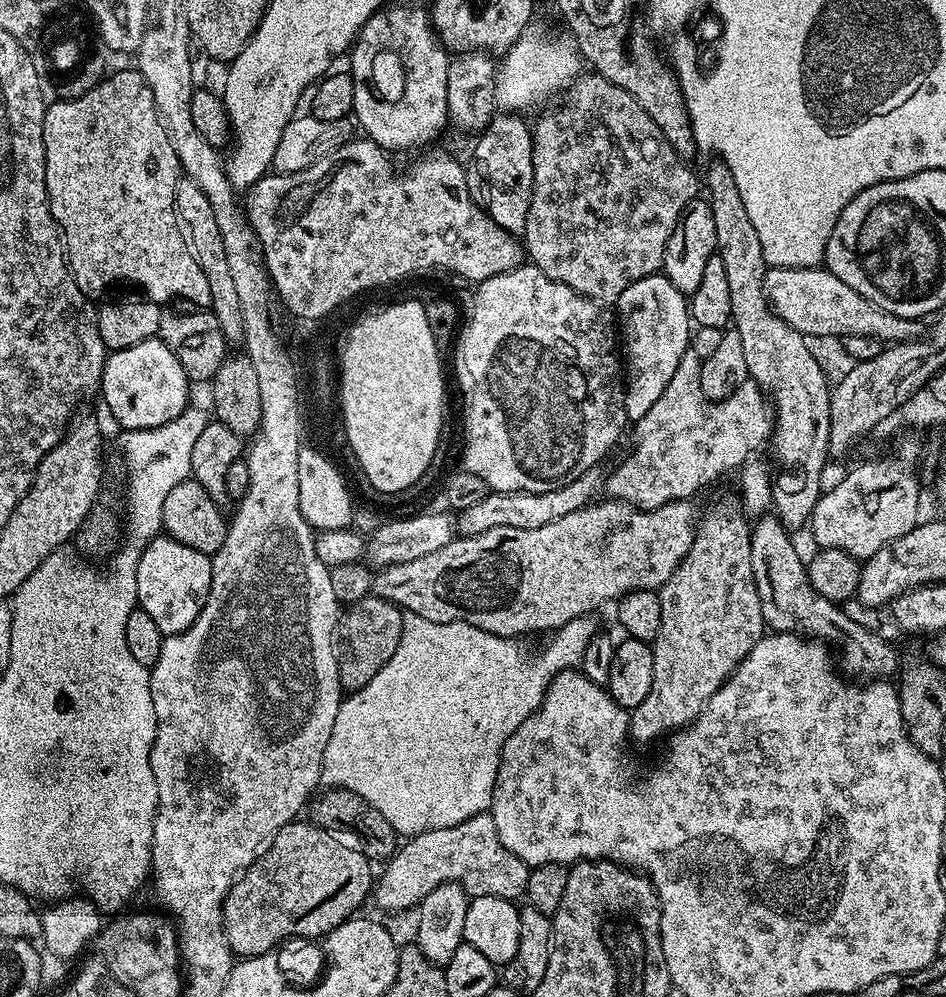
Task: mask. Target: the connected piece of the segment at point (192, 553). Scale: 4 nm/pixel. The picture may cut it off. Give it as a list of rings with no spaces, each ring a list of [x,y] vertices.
[[[157,534],[147,541],[136,571],[136,602],[158,625],[165,636],[186,631],[198,618],[208,597],[212,581],[212,557],[172,539]]]

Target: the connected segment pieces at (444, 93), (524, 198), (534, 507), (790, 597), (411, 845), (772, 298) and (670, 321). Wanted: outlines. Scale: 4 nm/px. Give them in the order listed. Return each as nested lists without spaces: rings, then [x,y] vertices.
[[[396,4],[376,12],[364,23],[364,31],[355,41],[351,56],[354,120],[359,127],[360,124],[364,127],[363,135],[379,148],[389,153],[420,148],[449,123],[450,53],[440,43],[427,7]]]
[[[493,116],[476,144],[476,168],[488,195],[486,215],[493,224],[513,234],[523,233],[528,225],[528,211],[534,186],[532,128],[520,116]]]
[[[599,467],[591,468],[586,474],[574,478],[566,486],[549,492],[493,492],[489,491],[482,502],[475,506],[459,509],[455,517],[457,533],[460,536],[477,536],[486,530],[494,530],[498,526],[514,526],[514,530],[538,530],[538,526],[547,526],[549,522],[558,522],[566,518],[566,514],[574,514],[574,510],[587,508],[596,487],[601,487],[602,472]]]
[[[769,514],[750,528],[750,562],[754,582],[758,586],[758,598],[762,602],[762,618],[772,632],[795,632],[805,638],[820,636],[833,642],[840,636],[840,606],[822,598],[812,589],[808,581],[806,560],[799,556],[792,545],[789,529],[785,528],[780,517]]]
[[[481,814],[449,828],[429,828],[407,841],[387,861],[384,873],[379,873],[374,884],[374,900],[380,908],[400,912],[403,908],[415,909],[438,886],[459,884],[469,897],[497,896],[515,901],[524,896],[530,871],[496,837],[491,815]]]
[[[824,266],[818,268],[769,267],[764,273],[764,295],[768,297],[773,310],[805,338],[869,336],[885,345],[895,346],[904,341],[919,341],[922,336],[920,320],[902,318],[898,314],[890,314],[874,306],[874,302],[862,298],[858,290],[850,290],[850,286],[842,282],[842,278],[838,278]]]
[[[663,274],[647,276],[622,290],[622,294],[614,301],[614,308],[620,311],[618,319],[618,336],[622,341],[622,360],[626,365],[626,387],[624,389],[624,409],[629,421],[641,420],[662,398],[662,390],[670,386],[670,378],[674,378],[674,370],[678,370],[678,362],[682,362],[685,352],[690,348],[690,304],[685,293],[679,292]]]

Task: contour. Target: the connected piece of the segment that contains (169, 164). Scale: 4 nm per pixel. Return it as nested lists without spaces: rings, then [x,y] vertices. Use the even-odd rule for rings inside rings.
[[[138,70],[132,72],[116,72],[100,81],[94,90],[82,94],[73,100],[63,98],[57,99],[57,104],[49,103],[44,113],[44,157],[46,158],[46,190],[48,191],[48,205],[52,211],[52,217],[60,227],[64,237],[64,246],[68,253],[68,267],[72,269],[72,276],[78,282],[78,286],[89,297],[95,297],[95,292],[103,290],[107,284],[115,280],[133,280],[141,284],[143,295],[149,296],[151,300],[165,302],[177,296],[180,300],[189,300],[189,305],[200,310],[211,309],[212,295],[210,286],[206,283],[206,274],[202,274],[202,266],[194,258],[194,254],[188,248],[188,241],[180,232],[176,221],[176,186],[182,179],[180,159],[174,150],[172,140],[164,129],[164,122],[160,119],[154,94],[150,86],[144,81],[144,76]]]

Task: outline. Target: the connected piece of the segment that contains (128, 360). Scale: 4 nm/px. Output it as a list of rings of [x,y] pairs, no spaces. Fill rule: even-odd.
[[[159,338],[138,342],[138,346],[130,346],[126,350],[111,353],[105,359],[104,373],[100,376],[98,392],[104,395],[104,404],[112,411],[112,416],[124,427],[124,430],[139,430],[142,428],[157,428],[182,414],[189,407],[188,387],[190,381],[182,370],[182,362],[174,358],[174,354]]]

